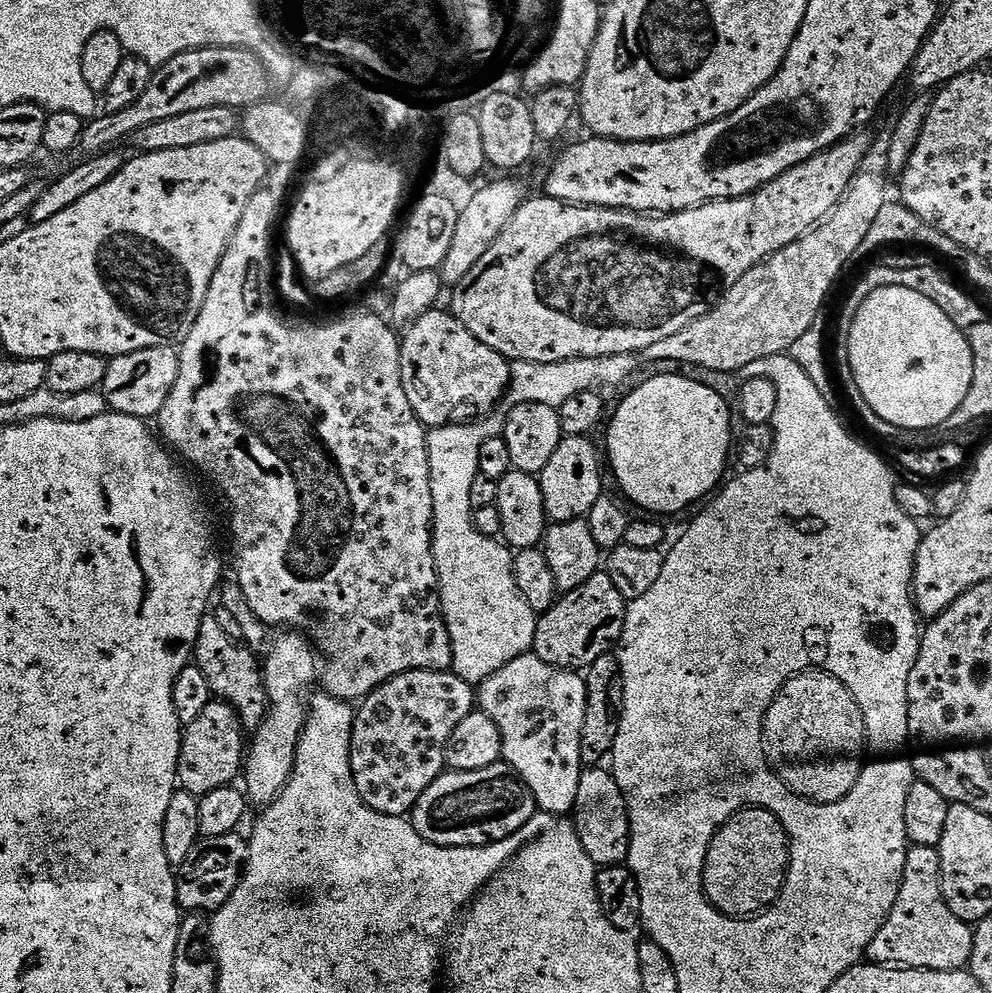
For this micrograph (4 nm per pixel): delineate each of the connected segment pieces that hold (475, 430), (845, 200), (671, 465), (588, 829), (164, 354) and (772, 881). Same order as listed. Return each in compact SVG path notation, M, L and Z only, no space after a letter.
M493 414L479 422L447 424L428 432L430 490L434 504L432 553L440 583L440 612L444 615L446 630L450 636L451 671L473 686L495 674L502 666L506 666L506 662L532 652L538 619L538 614L530 610L530 606L526 606L526 598L520 596L518 586L514 582L513 553L499 539L481 534L473 524L474 509L470 502L470 485L476 476L481 475L482 449L493 438L501 435L502 420L498 417L499 415Z
M884 130L884 133L879 137L878 135L873 139L872 145L869 146L868 152L862 158L862 162L858 166L858 170L854 174L854 178L850 182L850 186L846 190L846 194L838 202L838 206L830 215L825 218L822 223L817 224L812 231L807 232L798 242L794 242L790 246L786 246L782 250L772 253L763 264L754 266L742 278L738 278L736 285L730 289L726 295L722 297L716 304L716 307L709 308L704 316L699 316L694 322L690 322L682 330L678 330L678 334L674 334L670 338L662 338L662 342L654 342L654 346L650 346L647 350L647 359L652 360L669 360L672 364L693 364L696 368L705 368L708 372L740 372L751 369L755 360L765 360L771 356L783 356L793 346L794 342L798 342L798 338L802 338L802 334L806 334L806 330L810 330L810 326L814 326L820 319L820 311L824 308L824 303L828 300L828 295L832 292L832 287L836 284L836 279L840 276L840 271L848 264L848 259L853 255L854 257L859 253L862 242L866 238L866 234L870 234L870 226L874 226L874 218L878 218L878 214L882 211L882 206L889 203L890 196L888 196L888 179L890 173L888 170L888 151L890 150L891 131Z
M652 376L617 406L608 428L606 460L612 463L612 472L621 490L638 507L645 508L648 511L645 513L664 517L690 507L703 496L711 497L725 479L728 451L731 453L733 448L732 416L728 413L728 404L710 385L699 384L688 376Z
M588 766L580 773L578 794L574 809L576 833L590 858L600 868L620 866L627 861L630 846L630 822L626 798L612 776L604 766Z
M172 346L147 348L115 357L108 365L102 385L104 401L111 411L137 416L142 421L147 421L148 416L159 417L162 406L166 398L170 398L170 390L178 378L179 365L179 351Z
M744 808L729 818L710 842L704 863L704 893L724 915L751 918L776 903L789 872L788 835L780 819L769 808Z

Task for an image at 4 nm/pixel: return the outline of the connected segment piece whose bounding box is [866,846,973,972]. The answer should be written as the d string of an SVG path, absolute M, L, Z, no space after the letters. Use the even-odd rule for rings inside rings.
M926 846L909 847L906 854L906 866L902 874L902 886L898 898L884 919L883 926L870 942L867 959L874 964L883 964L894 968L921 968L927 972L958 972L969 967L972 958L973 929L964 920L959 920L946 906L942 886L940 885L940 854L936 848Z

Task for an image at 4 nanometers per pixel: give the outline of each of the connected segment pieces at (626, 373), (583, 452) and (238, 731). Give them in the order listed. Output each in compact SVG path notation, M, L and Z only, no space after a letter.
M603 356L602 358L577 358L566 362L553 364L539 364L518 360L512 364L512 377L508 383L506 400L509 405L517 404L545 404L559 409L566 398L574 394L582 394L604 388L616 388L624 384L632 376L636 368L637 357L631 356Z
M564 436L560 441L558 450L554 450L554 454L550 457L550 462L546 462L546 466L538 474L540 489L542 490L542 502L544 503L544 513L548 515L549 521L561 524L562 522L570 522L587 517L589 510L594 506L594 502L598 502L598 498L605 491L604 480L600 477L600 460L602 464L602 456L596 453L596 448L591 444L591 439L588 436Z
M213 699L212 703L206 706L206 710L202 710L202 714L198 714L198 718L194 718L194 722L190 722L183 729L180 737L180 757L176 767L179 787L197 798L205 796L210 790L229 787L235 781L232 779L235 776L237 779L241 775L242 765L246 759L246 736L244 740L244 735L246 732L235 708L223 699Z

